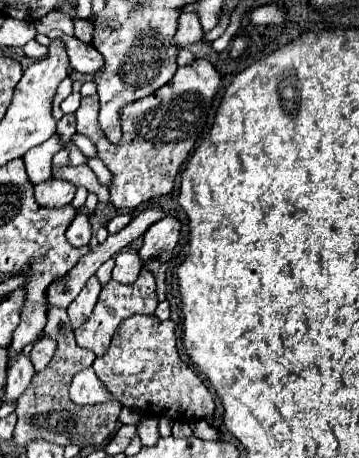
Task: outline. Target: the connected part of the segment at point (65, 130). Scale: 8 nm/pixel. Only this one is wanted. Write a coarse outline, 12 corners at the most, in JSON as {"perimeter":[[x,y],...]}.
{"perimeter":[[64,116],[56,132],[62,136],[62,144],[74,136],[76,118]]}

